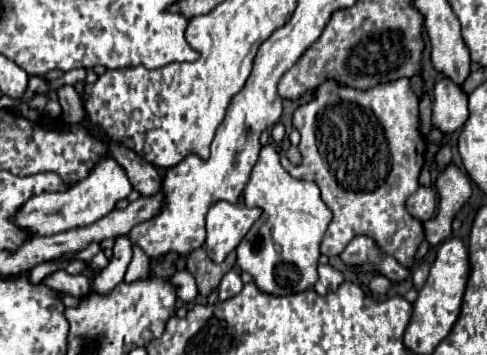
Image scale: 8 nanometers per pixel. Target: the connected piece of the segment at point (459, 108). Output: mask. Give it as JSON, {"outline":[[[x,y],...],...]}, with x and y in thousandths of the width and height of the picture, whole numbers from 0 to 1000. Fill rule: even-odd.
{"outline":[[[910,217],[893,239],[893,285],[885,330],[889,352],[897,352],[897,363],[906,363],[914,380],[926,380],[930,369],[947,363],[963,330],[959,268],[922,217]]]}

